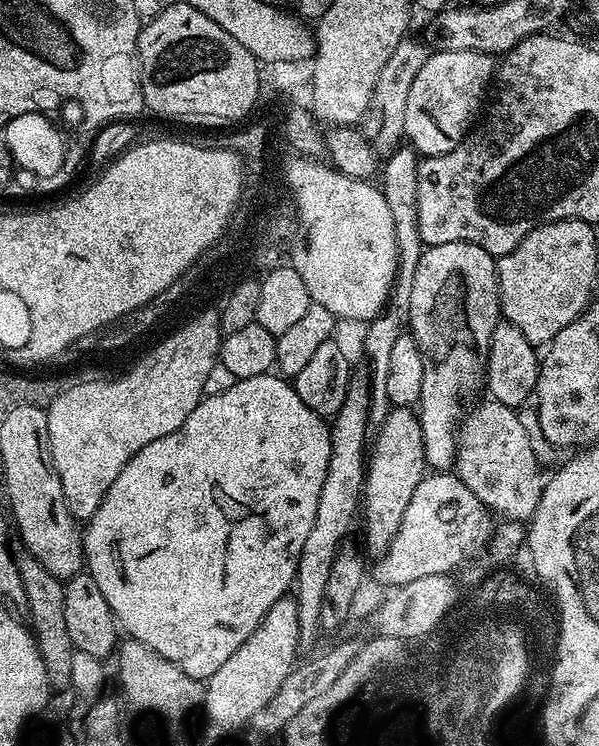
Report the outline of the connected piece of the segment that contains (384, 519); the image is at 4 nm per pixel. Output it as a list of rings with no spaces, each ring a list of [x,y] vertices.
[[[393,408],[377,434],[372,444],[374,452],[372,454],[371,451],[366,464],[362,493],[364,540],[369,552],[367,555],[372,555],[372,558],[384,556],[392,544],[393,536],[401,525],[402,514],[428,468],[420,419],[412,408]]]

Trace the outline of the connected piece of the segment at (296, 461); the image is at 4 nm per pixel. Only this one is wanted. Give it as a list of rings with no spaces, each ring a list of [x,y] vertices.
[[[267,372],[254,378],[242,378],[225,390],[222,394],[205,396],[200,404],[174,430],[174,434],[166,434],[150,446],[142,446],[130,462],[114,478],[110,490],[102,498],[98,510],[82,528],[84,542],[84,562],[87,575],[98,582],[98,587],[106,598],[110,610],[116,615],[117,625],[128,631],[131,639],[150,646],[162,658],[174,662],[186,674],[196,680],[207,681],[208,677],[242,646],[254,634],[254,630],[266,618],[270,606],[289,595],[296,579],[296,567],[302,554],[302,546],[306,546],[306,538],[310,534],[310,526],[314,526],[314,514],[318,514],[318,494],[322,494],[322,482],[326,482],[326,466],[330,464],[330,438],[332,433],[325,417],[319,416],[302,398],[298,398],[295,387],[285,377]]]

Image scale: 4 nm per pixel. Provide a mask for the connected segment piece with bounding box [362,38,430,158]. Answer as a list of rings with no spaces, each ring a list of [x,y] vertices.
[[[406,38],[398,42],[398,50],[390,54],[386,66],[382,66],[382,74],[378,74],[378,82],[372,91],[372,101],[362,121],[362,131],[372,143],[377,157],[387,158],[393,151],[401,147],[405,139],[404,123],[406,122],[406,94],[410,90],[410,82],[418,70],[428,61],[430,48],[423,39]]]

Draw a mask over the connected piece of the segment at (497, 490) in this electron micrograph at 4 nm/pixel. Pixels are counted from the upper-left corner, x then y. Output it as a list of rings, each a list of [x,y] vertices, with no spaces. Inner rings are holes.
[[[491,398],[485,400],[485,404],[478,405],[476,409],[473,407],[460,421],[456,437],[455,475],[497,517],[507,518],[509,521],[531,521],[544,493],[546,476],[545,473],[540,473],[540,468],[536,465],[536,452],[532,449],[528,428],[520,421],[521,413],[517,409],[508,408]]]

